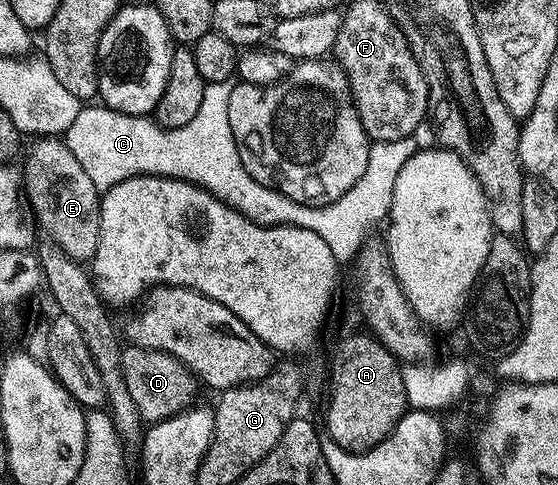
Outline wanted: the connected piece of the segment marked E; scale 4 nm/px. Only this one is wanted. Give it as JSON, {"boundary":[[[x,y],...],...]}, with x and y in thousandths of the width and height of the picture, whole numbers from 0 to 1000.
{"boundary":[[[75,282],[54,311],[54,322],[47,328],[47,344],[54,351],[54,419],[59,449],[66,466],[82,474],[81,491],[88,499],[108,505],[122,530],[142,538],[167,536],[172,513],[179,505],[179,396],[172,381],[165,381],[165,371],[158,367],[158,357],[129,324],[129,307],[104,282]]]}

